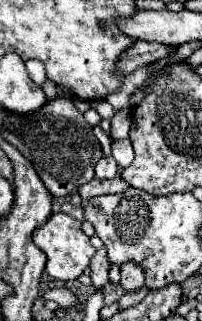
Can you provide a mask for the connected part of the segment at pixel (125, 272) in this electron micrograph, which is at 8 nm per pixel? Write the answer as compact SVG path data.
M123 263L121 265L121 285L127 291L137 291L141 289L145 283L145 273L141 271L141 267L137 267L137 263Z

